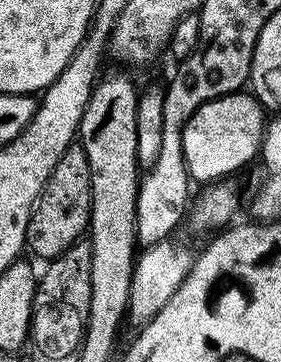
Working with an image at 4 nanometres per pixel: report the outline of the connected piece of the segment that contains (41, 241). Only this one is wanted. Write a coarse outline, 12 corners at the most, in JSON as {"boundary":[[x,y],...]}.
{"boundary":[[74,142],[33,203],[25,248],[45,262],[86,235],[87,154]]}

